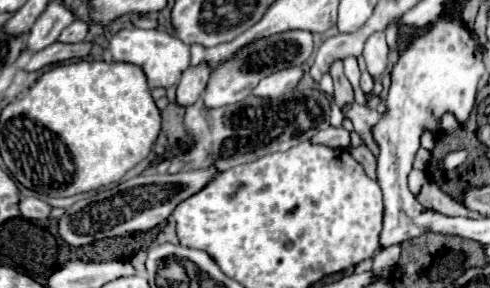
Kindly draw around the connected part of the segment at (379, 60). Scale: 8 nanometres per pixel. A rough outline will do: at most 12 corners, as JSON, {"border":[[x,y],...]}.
{"border":[[376,32],[364,46],[368,74],[380,78],[388,66],[384,32]]}

